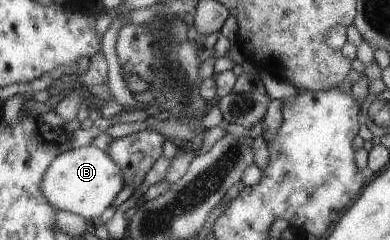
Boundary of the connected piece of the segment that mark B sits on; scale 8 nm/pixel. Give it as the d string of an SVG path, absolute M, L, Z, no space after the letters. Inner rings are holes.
M93 145L74 147L52 162L41 182L43 195L59 211L69 211L96 220L109 208L125 187L123 170L106 152Z

